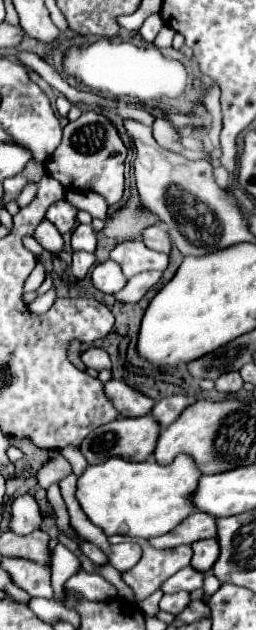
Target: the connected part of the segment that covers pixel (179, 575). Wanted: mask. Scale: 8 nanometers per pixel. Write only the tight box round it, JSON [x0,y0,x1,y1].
[163,567,203,593]

